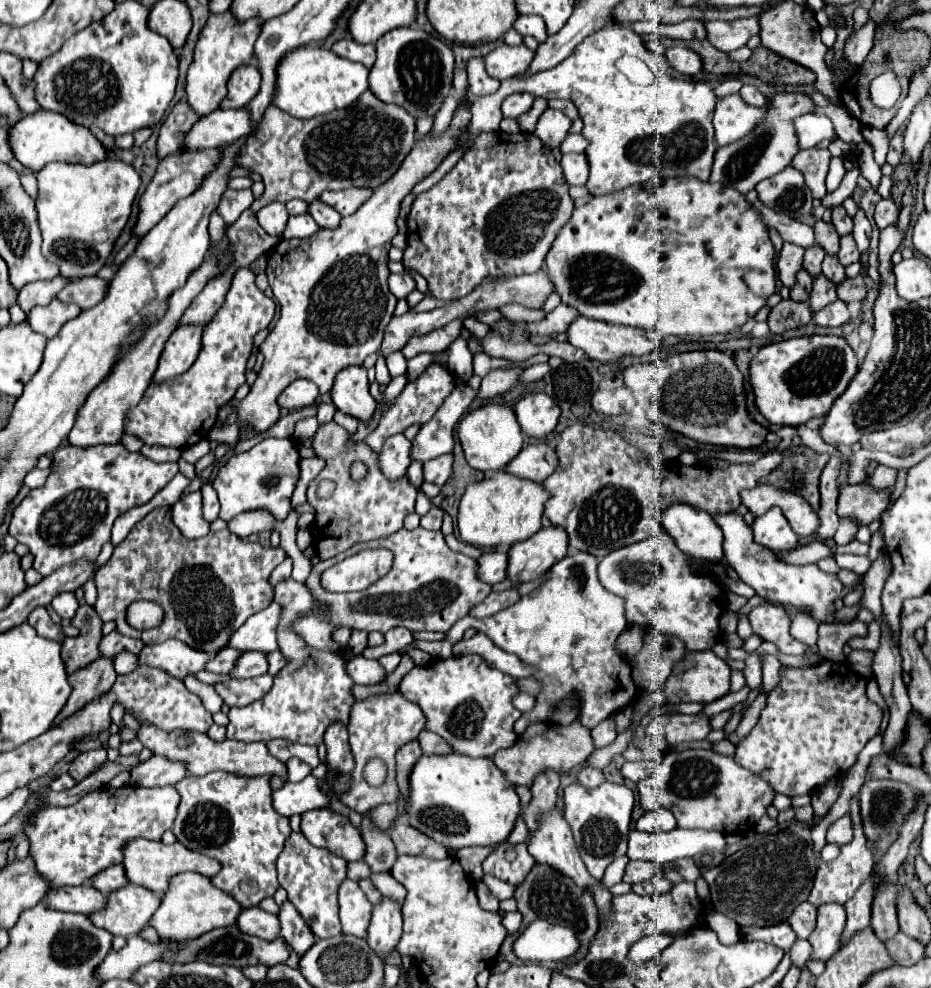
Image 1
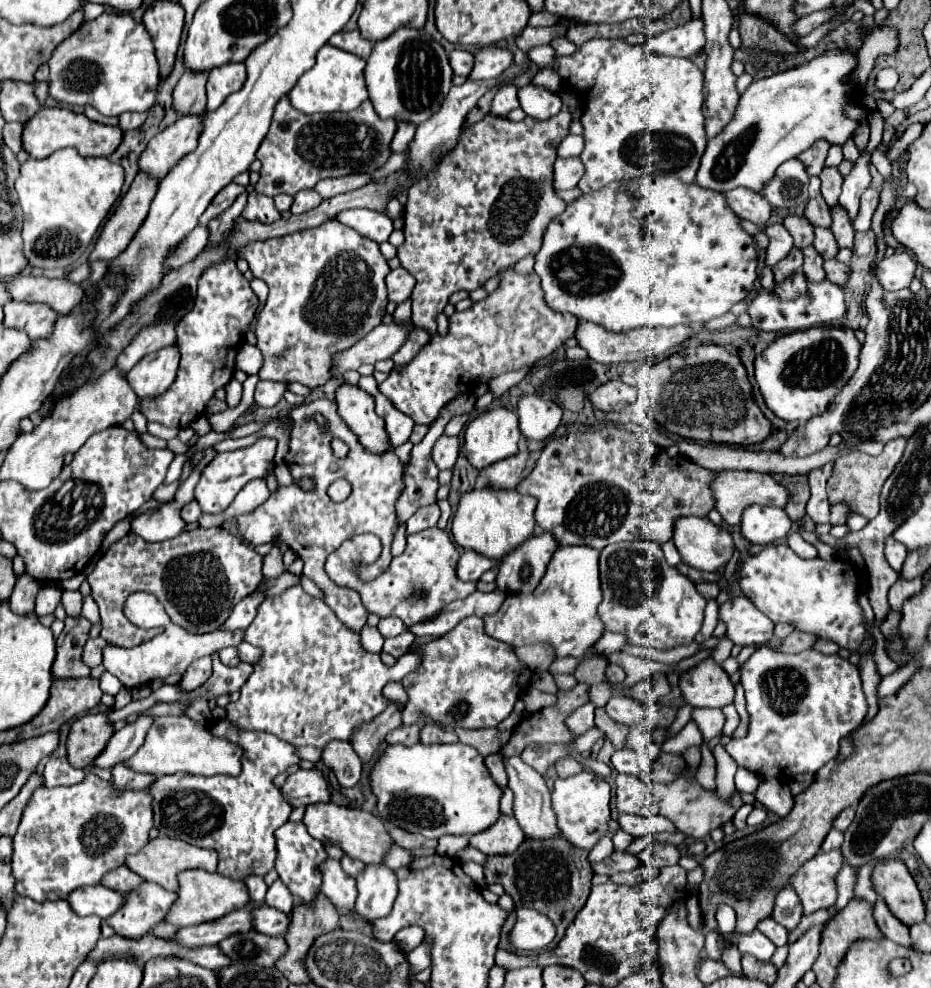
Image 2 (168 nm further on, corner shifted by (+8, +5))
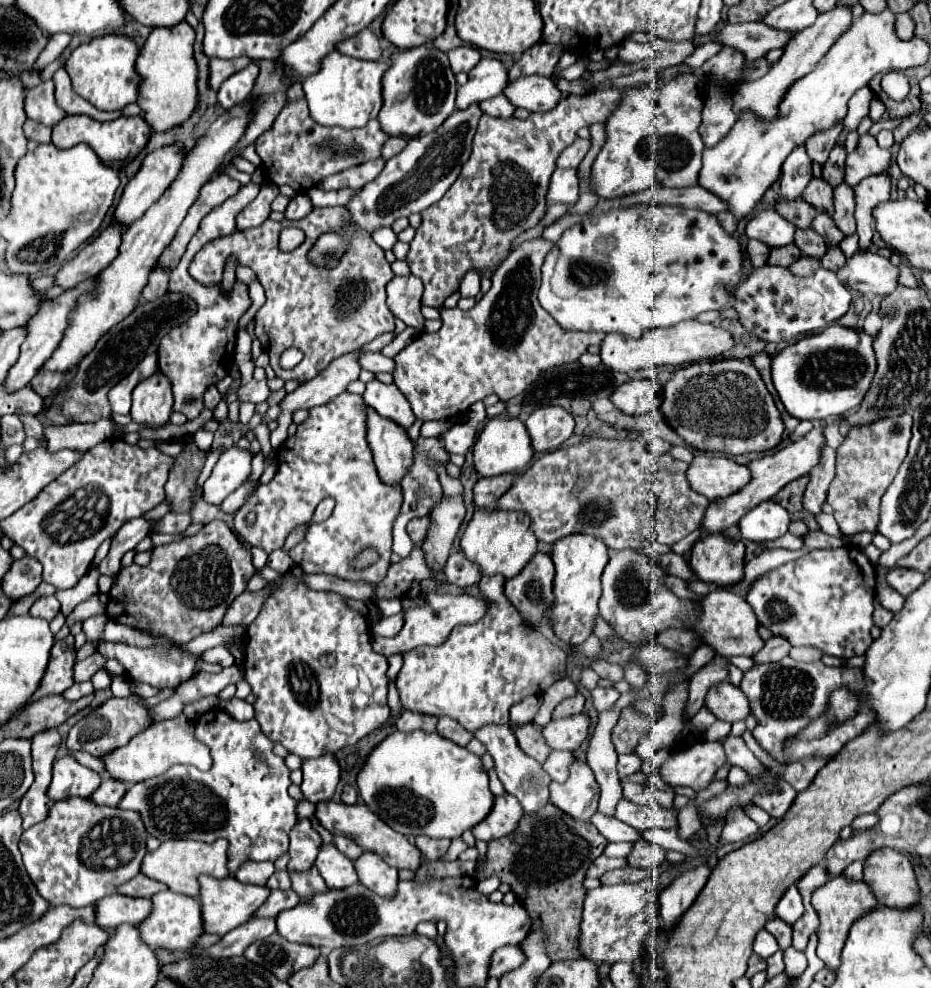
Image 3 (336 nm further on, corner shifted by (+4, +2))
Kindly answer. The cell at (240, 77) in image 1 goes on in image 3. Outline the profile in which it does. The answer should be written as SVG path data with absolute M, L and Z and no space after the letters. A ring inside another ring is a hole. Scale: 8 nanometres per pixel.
M250 64L244 70L232 74L228 80L224 80L224 84L218 90L220 106L224 110L228 110L228 108L244 102L250 96L258 74L260 74L260 66L258 64Z

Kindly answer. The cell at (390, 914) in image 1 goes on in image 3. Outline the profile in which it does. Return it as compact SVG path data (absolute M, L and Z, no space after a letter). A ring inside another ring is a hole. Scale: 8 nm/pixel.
M364 852L362 856L356 858L354 868L358 872L360 882L364 886L368 886L370 890L374 890L376 894L390 898L396 892L398 870L384 864L384 860L380 860L380 856L376 856L372 852Z

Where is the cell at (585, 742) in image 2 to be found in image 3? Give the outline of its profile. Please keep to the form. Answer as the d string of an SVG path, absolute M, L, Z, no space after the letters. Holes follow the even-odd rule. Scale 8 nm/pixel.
M528 722L528 724L520 724L514 728L514 734L516 734L516 740L518 740L518 746L528 754L532 756L534 760L538 760L540 764L548 758L548 754L552 752L546 742L544 742L544 736L542 736L542 728L536 724L536 722Z

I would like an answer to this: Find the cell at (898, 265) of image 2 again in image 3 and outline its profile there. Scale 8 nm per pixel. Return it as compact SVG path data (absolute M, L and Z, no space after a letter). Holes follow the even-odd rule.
M858 250L846 260L840 274L852 290L868 296L886 296L898 286L898 266L872 252Z

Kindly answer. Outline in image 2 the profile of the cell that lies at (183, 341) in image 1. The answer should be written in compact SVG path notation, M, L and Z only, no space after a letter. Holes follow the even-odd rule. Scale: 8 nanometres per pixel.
M176 343L156 353L150 353L148 357L142 357L126 375L138 399L156 397L164 393L176 379L178 361L180 361L180 351L176 349Z

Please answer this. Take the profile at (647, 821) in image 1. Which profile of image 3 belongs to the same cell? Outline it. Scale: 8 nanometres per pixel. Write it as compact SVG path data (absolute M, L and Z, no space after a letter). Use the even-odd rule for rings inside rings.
M596 812L596 816L592 816L592 826L596 826L596 830L608 840L608 842L636 842L640 840L640 832L634 830L632 826L612 818L612 816L606 816L602 812Z

